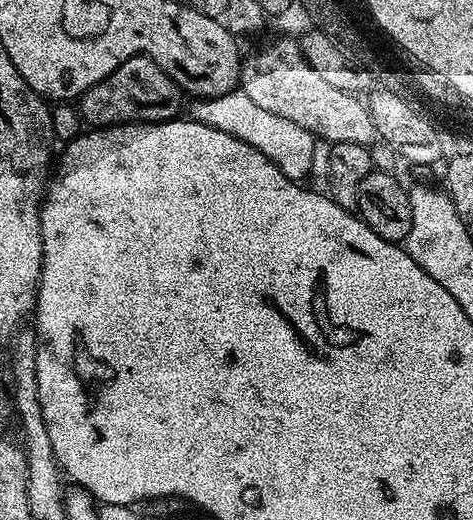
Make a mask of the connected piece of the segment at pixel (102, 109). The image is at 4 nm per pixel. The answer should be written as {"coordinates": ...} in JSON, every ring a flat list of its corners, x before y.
{"coordinates":[[136,54,134,58,127,59,111,76,99,80,87,93,79,99,79,109,82,119,90,127,104,128,116,126,126,122,171,122,182,113,183,91,181,87,155,64,155,60,146,58,143,54]]}

